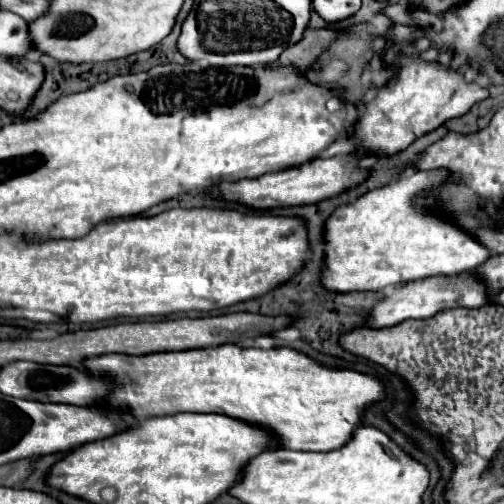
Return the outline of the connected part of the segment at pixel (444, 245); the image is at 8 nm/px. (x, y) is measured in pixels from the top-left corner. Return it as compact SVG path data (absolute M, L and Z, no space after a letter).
M417 171L411 177L401 177L385 187L361 195L351 203L337 207L331 213L331 217L325 221L325 233L323 233L325 261L321 267L321 285L327 291L335 291L335 293L381 291L387 285L395 285L395 283L405 283L435 275L449 277L479 267L489 257L489 251L479 241L469 237L453 223L447 223L439 215L433 215L431 211L425 209L417 211L417 195L425 187L437 189L445 181L445 177L447 171Z

